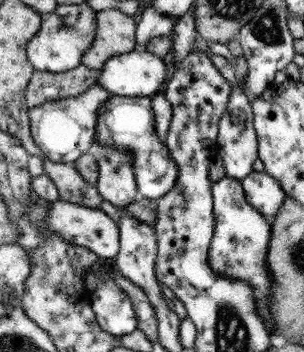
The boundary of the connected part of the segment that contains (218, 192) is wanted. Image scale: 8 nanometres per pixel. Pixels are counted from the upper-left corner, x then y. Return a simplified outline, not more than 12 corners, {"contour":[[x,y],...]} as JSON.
{"contour":[[241,180],[212,183],[209,263],[251,283],[269,334],[271,220],[251,207]]}

